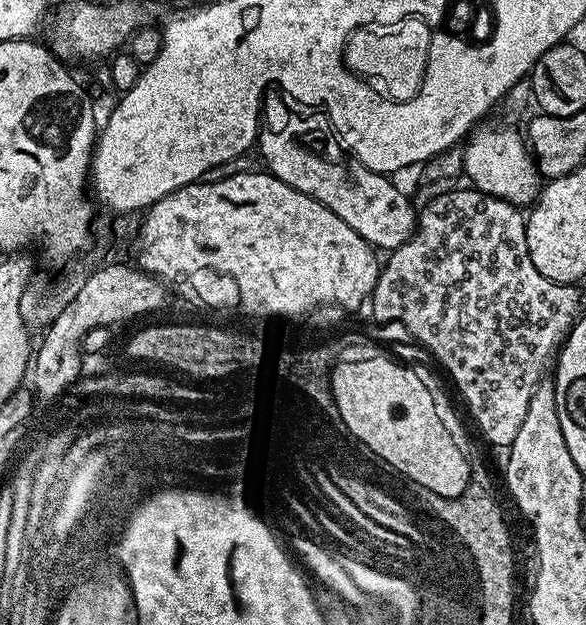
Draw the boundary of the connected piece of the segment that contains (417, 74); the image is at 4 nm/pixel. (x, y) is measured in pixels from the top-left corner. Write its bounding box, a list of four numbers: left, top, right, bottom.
[339,17,441,105]

